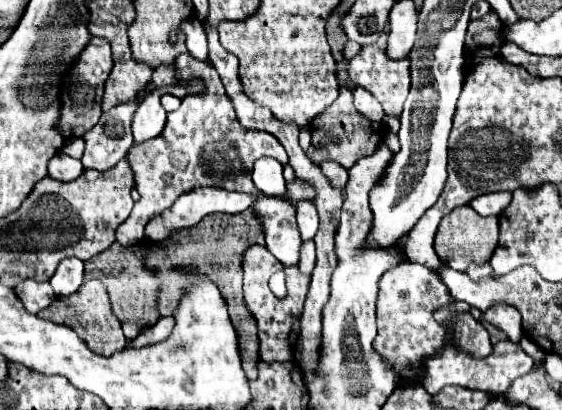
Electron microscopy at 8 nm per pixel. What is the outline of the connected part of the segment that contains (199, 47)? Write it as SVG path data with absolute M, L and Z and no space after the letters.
M190 16L186 18L186 22L180 24L180 30L186 34L186 48L190 56L194 56L196 60L208 62L208 40L206 40L202 22L198 22L196 16Z

